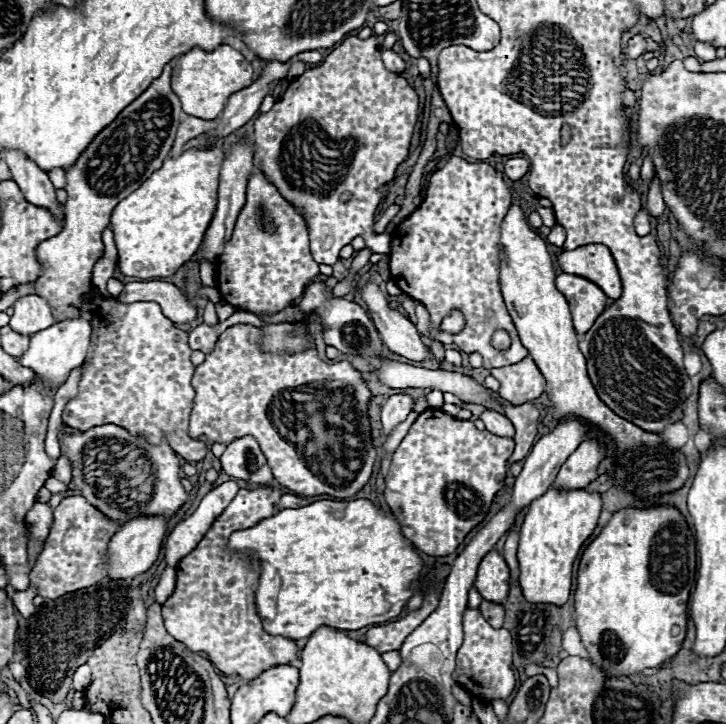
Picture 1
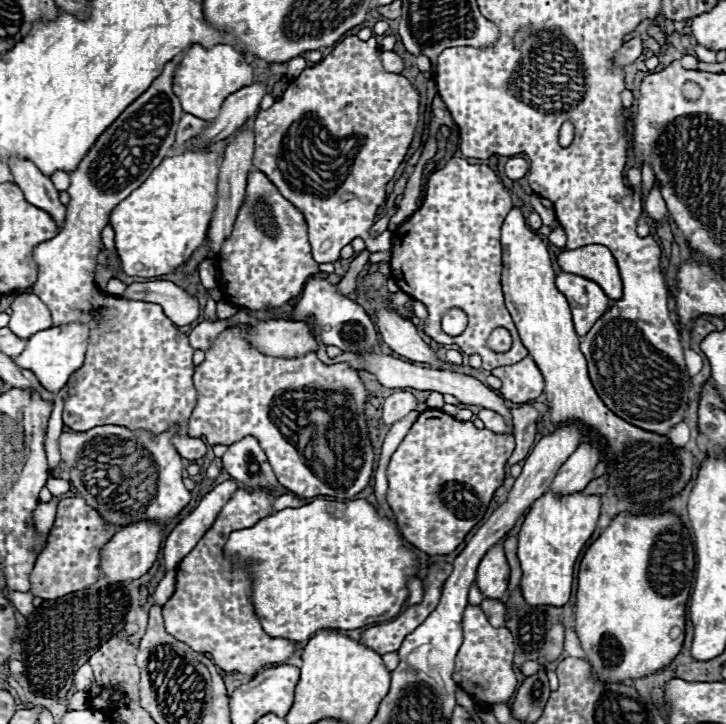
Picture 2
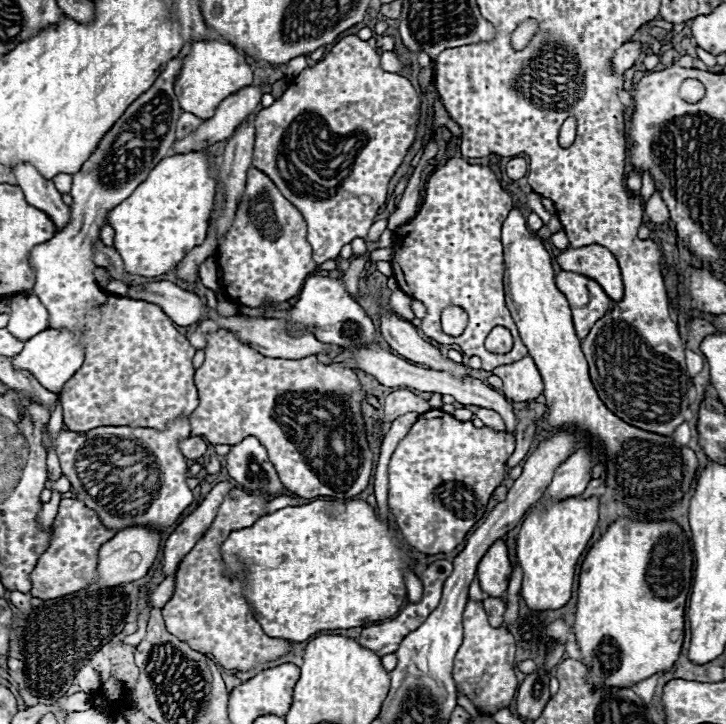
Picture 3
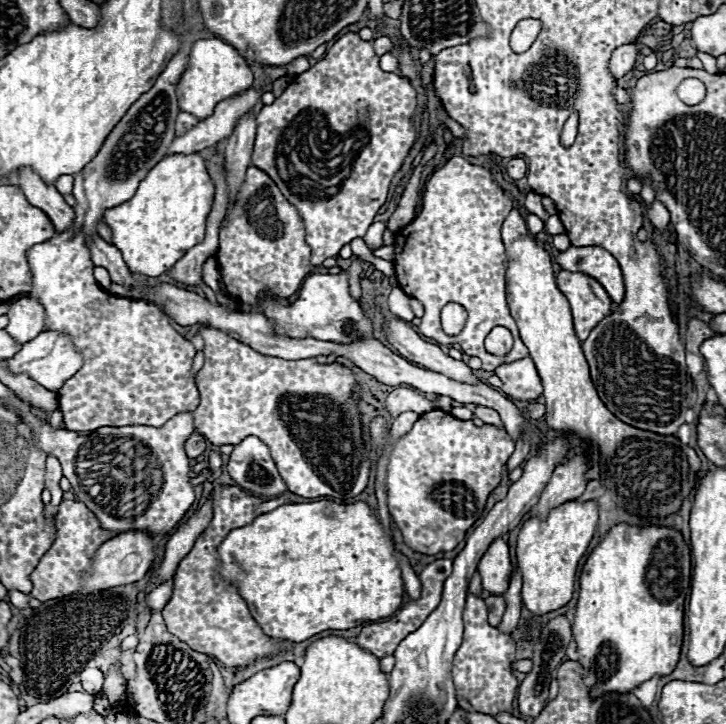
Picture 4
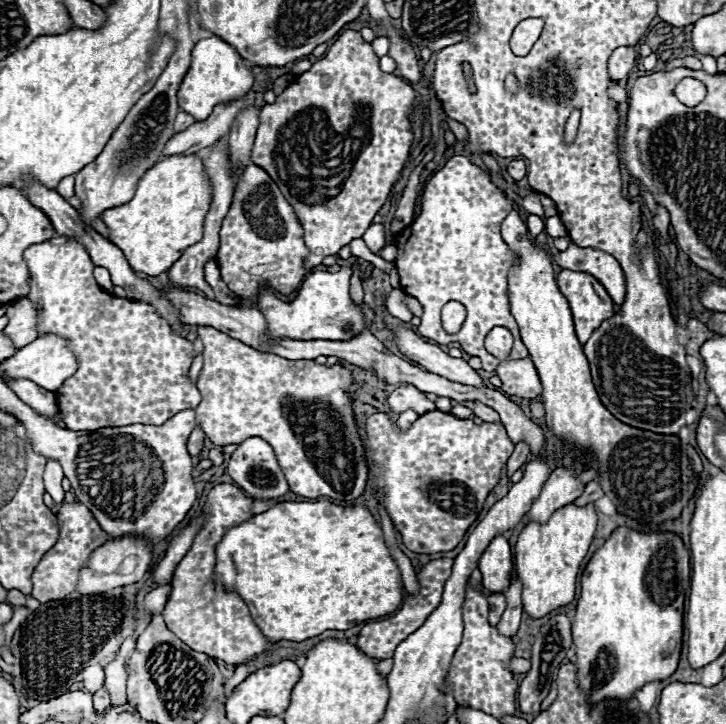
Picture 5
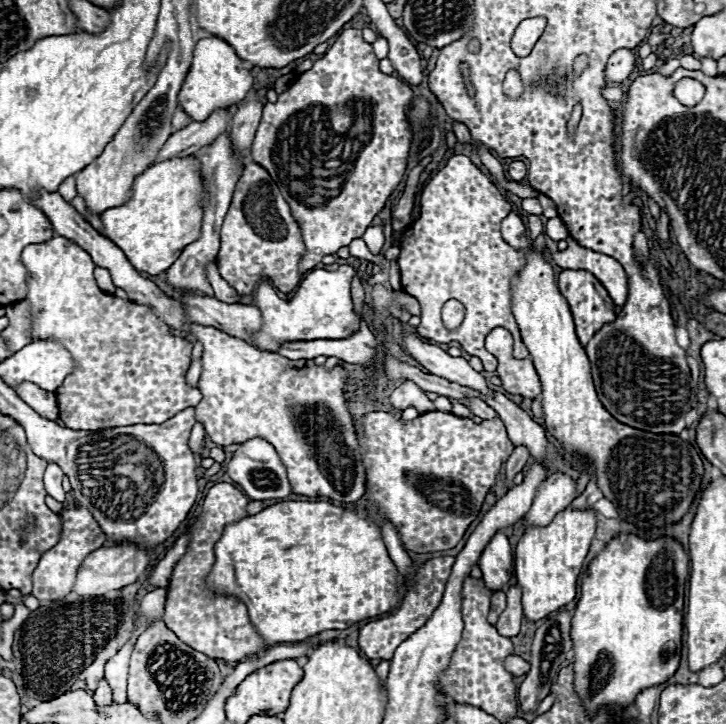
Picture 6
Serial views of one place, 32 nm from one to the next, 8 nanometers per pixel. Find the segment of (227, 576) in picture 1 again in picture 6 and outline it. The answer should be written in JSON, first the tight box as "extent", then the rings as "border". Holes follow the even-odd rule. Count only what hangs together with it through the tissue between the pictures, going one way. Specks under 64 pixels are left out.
{"extent":[164,482,266,662],"border":[[[220,482],[208,490],[202,504],[202,512],[190,530],[190,544],[184,556],[172,568],[166,596],[166,612],[164,612],[166,626],[184,644],[192,646],[194,650],[210,658],[220,658],[226,662],[244,660],[246,656],[258,654],[260,650],[266,648],[262,644],[262,638],[250,624],[246,606],[236,598],[212,594],[204,584],[204,578],[208,576],[214,564],[214,544],[218,542],[218,536],[222,536],[222,528],[234,520],[246,518],[248,502],[250,500],[228,482]]]}

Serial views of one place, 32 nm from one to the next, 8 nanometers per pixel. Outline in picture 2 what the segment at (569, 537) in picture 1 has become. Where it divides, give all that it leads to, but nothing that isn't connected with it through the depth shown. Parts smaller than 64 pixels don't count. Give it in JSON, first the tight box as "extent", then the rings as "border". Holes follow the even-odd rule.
{"extent":[518,492,600,606],"border":[[[546,492],[538,498],[518,534],[518,560],[522,566],[522,596],[530,606],[564,606],[572,594],[574,564],[590,540],[600,514],[600,496],[584,496],[582,492],[556,498]]]}

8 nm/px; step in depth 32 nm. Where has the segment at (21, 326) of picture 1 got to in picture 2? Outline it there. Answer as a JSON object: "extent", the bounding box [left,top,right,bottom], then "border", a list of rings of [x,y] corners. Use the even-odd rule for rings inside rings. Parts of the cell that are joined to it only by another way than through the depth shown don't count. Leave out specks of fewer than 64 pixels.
{"extent":[8,294,52,338],"border":[[[20,294],[12,302],[12,314],[10,314],[10,324],[8,328],[18,336],[18,338],[30,338],[40,330],[46,330],[52,326],[50,320],[50,310],[42,300],[34,294]]]}

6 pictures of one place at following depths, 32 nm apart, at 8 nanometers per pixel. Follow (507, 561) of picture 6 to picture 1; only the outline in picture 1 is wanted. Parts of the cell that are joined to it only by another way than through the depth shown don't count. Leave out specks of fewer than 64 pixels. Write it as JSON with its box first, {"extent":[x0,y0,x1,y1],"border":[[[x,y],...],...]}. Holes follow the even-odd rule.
{"extent":[474,550,510,604],"border":[[[490,550],[478,566],[474,586],[478,588],[484,600],[502,604],[506,602],[508,596],[508,584],[510,584],[510,570],[504,556],[498,550]]]}

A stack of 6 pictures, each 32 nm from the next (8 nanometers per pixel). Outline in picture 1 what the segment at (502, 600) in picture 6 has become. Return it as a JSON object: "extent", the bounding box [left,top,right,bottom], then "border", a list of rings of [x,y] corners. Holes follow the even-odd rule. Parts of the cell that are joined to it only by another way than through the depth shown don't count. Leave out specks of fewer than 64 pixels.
{"extent":[480,600,504,628],"border":[[[482,600],[480,612],[486,616],[486,620],[490,620],[492,628],[502,628],[502,624],[504,624],[504,606],[502,604]]]}

